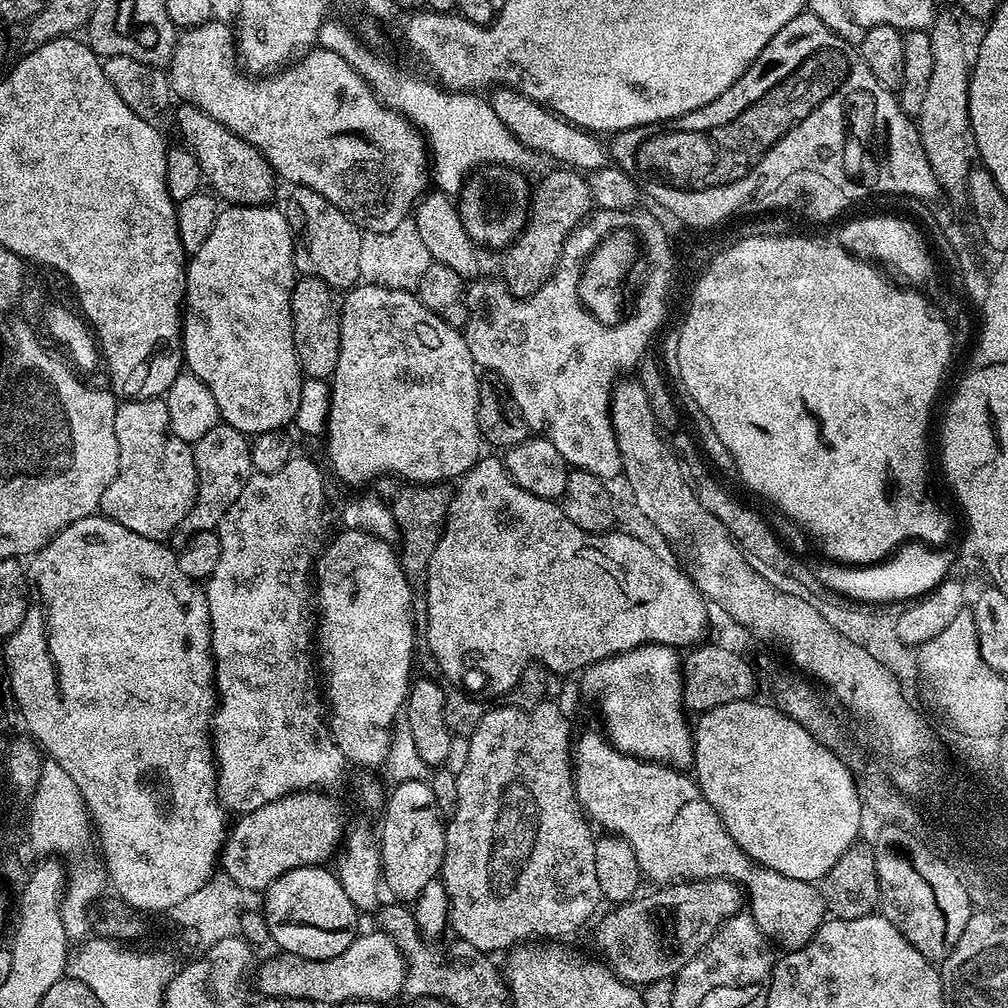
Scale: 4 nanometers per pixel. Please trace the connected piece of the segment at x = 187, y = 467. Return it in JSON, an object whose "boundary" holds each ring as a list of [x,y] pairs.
{"boundary":[[[128,398],[117,407],[114,414],[114,438],[118,438],[118,474],[114,482],[102,494],[99,511],[114,522],[161,542],[167,541],[168,535],[179,524],[187,521],[190,510],[196,505],[196,463],[192,453],[193,445],[187,440],[178,438],[170,426],[168,401],[164,398],[142,400]]]}

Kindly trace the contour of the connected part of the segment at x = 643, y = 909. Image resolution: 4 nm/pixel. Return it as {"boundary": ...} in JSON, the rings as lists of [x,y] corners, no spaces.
{"boundary":[[[728,878],[676,882],[652,891],[656,892],[650,893],[649,896],[640,894],[626,904],[615,905],[608,910],[612,912],[606,913],[604,917],[601,915],[595,921],[596,948],[604,955],[601,956],[603,963],[627,984],[647,986],[656,984],[659,980],[672,980],[684,969],[686,962],[690,962],[690,958],[697,956],[706,946],[706,942],[714,938],[714,934],[725,920],[741,915],[746,904],[743,888]]]}

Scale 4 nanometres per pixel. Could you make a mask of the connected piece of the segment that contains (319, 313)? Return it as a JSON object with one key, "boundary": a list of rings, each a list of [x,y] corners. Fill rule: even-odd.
{"boundary":[[[300,276],[292,291],[292,329],[300,371],[314,380],[328,380],[338,366],[340,313],[333,289],[313,276]]]}

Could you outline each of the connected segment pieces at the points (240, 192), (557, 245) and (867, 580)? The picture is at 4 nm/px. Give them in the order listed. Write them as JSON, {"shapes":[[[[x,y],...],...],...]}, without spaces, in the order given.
{"shapes":[[[[181,103],[176,112],[176,128],[184,135],[183,143],[198,163],[207,187],[221,201],[232,206],[242,204],[267,205],[272,191],[278,185],[278,177],[268,159],[248,140],[236,136],[222,122],[210,118],[210,114],[192,104]]],[[[564,166],[557,168],[557,172],[546,173],[534,184],[535,192],[530,200],[527,223],[503,253],[503,287],[507,288],[511,296],[520,300],[533,296],[552,277],[560,266],[563,244],[573,231],[589,219],[588,211],[594,208],[587,179],[579,171]]],[[[909,542],[878,564],[837,566],[832,562],[824,562],[824,565],[818,568],[818,577],[827,591],[837,592],[849,601],[871,602],[873,605],[901,602],[900,600],[908,602],[913,598],[923,597],[946,580],[949,575],[948,567],[952,564],[952,556],[948,550],[944,546]]]]}

